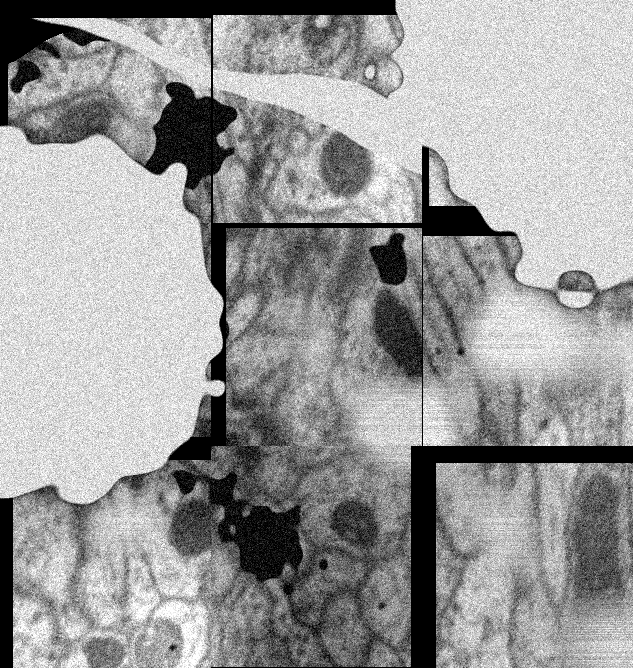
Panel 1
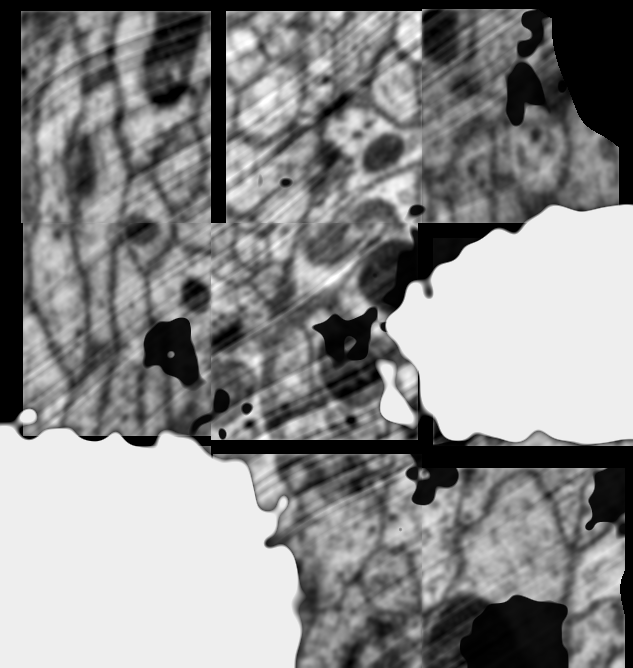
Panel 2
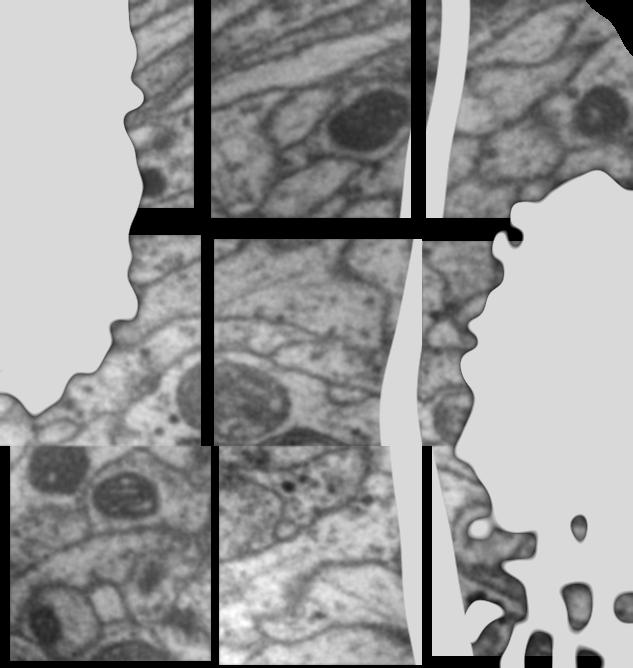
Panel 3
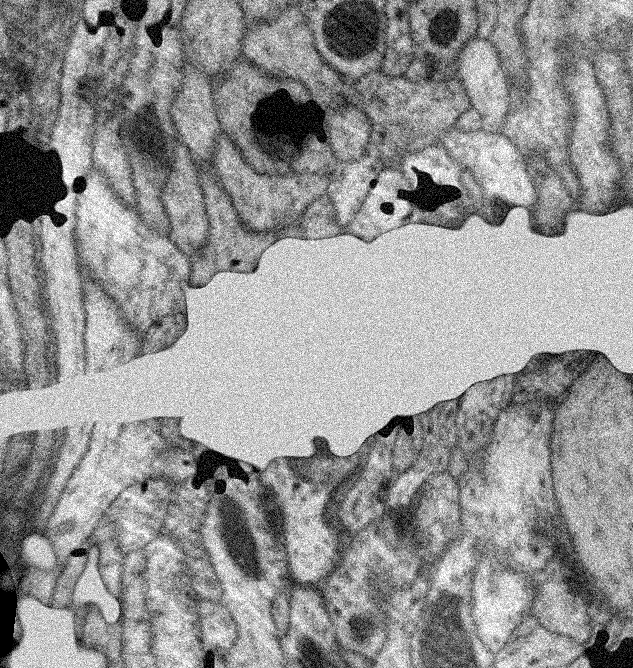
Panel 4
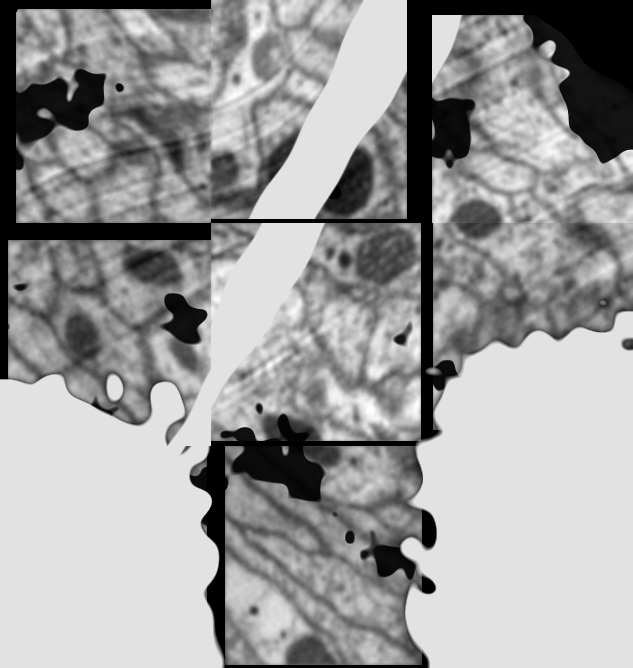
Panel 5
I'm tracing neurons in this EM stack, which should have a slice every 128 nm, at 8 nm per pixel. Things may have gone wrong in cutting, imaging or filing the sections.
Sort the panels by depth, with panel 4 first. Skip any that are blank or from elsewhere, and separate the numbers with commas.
4, 3, 2, 5, 1

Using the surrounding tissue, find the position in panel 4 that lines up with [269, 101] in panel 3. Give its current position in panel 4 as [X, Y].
[92, 212]

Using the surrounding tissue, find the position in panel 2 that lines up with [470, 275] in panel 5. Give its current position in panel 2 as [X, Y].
[378, 469]

